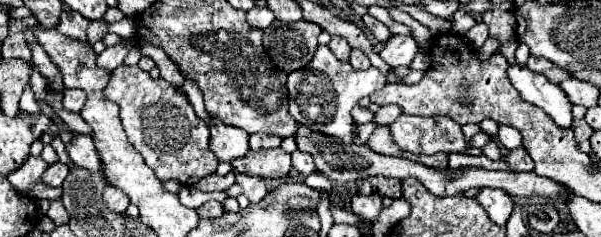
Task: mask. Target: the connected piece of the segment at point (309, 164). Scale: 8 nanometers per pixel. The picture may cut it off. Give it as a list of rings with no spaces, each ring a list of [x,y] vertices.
[[[295,151],[291,157],[293,157],[293,167],[295,167],[303,177],[307,177],[307,175],[311,175],[311,173],[315,173],[315,171],[317,171],[317,167],[315,167],[313,159],[311,159],[307,153]]]

